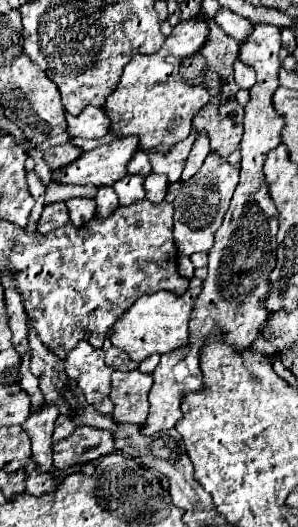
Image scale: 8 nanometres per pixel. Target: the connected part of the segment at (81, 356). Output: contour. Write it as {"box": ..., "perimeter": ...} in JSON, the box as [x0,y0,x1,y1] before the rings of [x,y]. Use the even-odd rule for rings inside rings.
{"box":[65,339,113,415],"perimeter":[[[81,339],[77,347],[67,355],[65,371],[71,379],[77,381],[77,385],[85,393],[87,403],[91,403],[103,415],[111,415],[113,403],[109,399],[109,393],[113,369],[105,365],[103,357],[103,349],[95,349],[87,339]]]}

